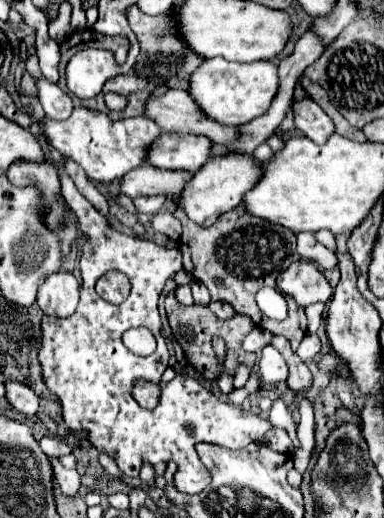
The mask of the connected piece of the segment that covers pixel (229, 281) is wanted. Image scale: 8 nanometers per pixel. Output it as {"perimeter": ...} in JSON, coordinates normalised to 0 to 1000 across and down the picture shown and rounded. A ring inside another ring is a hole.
{"perimeter":[[[635,392],[573,415],[568,427],[547,438],[526,438],[495,427],[495,419],[469,400],[453,407],[453,419],[469,423],[474,431],[474,458],[464,481],[479,492],[479,515],[505,539],[526,542],[542,554],[552,581],[599,585],[615,604],[646,608],[672,631],[698,635],[714,647],[740,647],[755,658],[760,674],[771,678],[786,651],[797,647],[792,597],[776,593],[771,581],[750,585],[750,616],[724,624],[714,616],[698,616],[661,581],[672,558],[693,550],[719,554],[719,535],[766,508],[766,496],[776,496],[771,454],[734,434],[703,431],[693,423],[651,419]],[[568,539],[578,542],[578,550],[563,546]]]}

